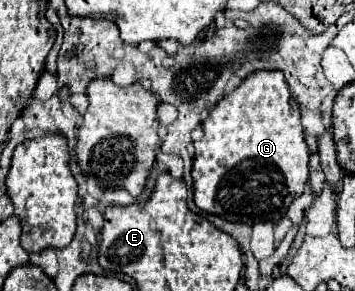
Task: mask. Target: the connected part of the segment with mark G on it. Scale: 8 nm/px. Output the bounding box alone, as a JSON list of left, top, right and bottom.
[193,71,309,223]

